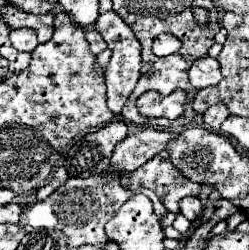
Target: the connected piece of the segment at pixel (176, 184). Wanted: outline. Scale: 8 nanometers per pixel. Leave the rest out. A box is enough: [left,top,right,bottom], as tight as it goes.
[121,150,201,212]

